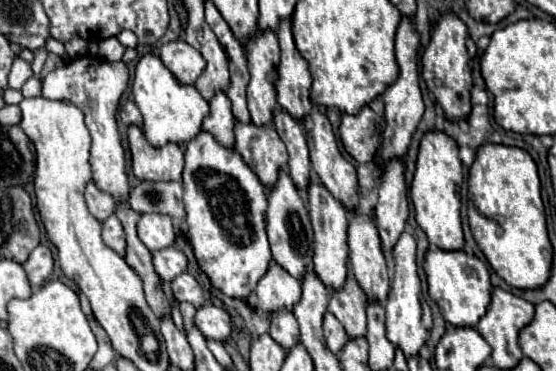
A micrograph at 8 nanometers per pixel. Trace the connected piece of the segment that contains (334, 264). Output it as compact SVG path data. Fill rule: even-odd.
M311 181L309 191L309 213L311 213L311 225L315 231L315 255L313 255L313 263L315 263L315 273L317 277L323 281L325 287L329 289L343 289L347 275L349 275L349 247L347 247L347 227L349 227L349 219L347 219L347 211L343 209L343 205L317 181Z

